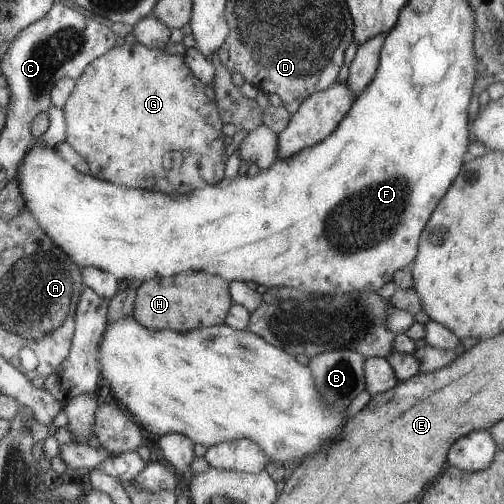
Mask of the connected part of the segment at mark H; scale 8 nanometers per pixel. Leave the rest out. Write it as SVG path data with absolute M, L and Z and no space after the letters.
M181 272L171 278L143 280L134 293L133 316L137 322L153 330L185 332L211 325L223 325L231 306L227 282L207 272Z

